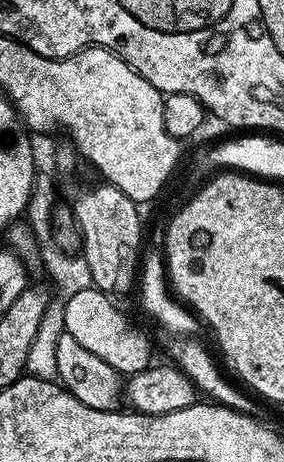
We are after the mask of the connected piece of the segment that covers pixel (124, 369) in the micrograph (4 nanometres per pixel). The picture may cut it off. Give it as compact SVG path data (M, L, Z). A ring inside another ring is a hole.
M95 288L75 293L67 300L66 333L74 336L82 348L106 360L121 376L131 376L142 372L153 361L152 342L112 302L115 301L109 295Z

